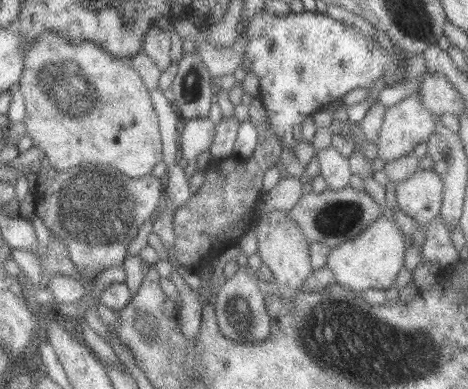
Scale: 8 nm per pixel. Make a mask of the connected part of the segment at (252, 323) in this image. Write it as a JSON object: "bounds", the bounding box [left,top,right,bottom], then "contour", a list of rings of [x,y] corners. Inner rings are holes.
{"bounds":[213,266,270,343],"contour":[[[248,266],[241,267],[224,285],[218,289],[214,297],[213,311],[220,333],[236,343],[254,343],[266,339],[269,334],[270,318],[265,311],[263,294],[257,287],[257,273],[252,273]]]}

